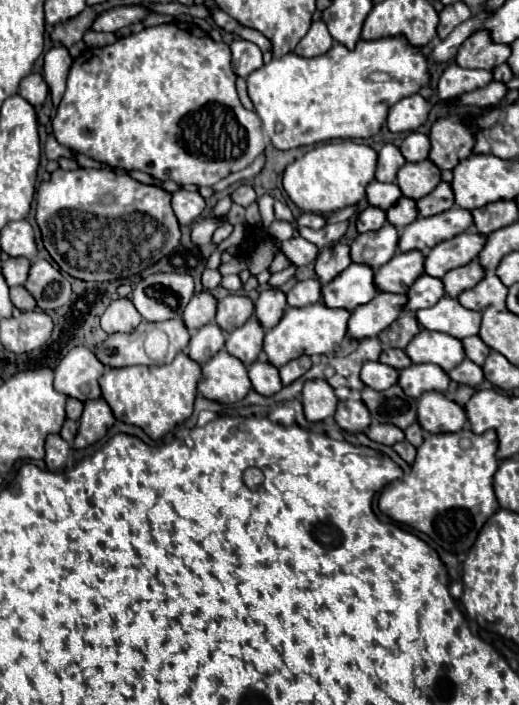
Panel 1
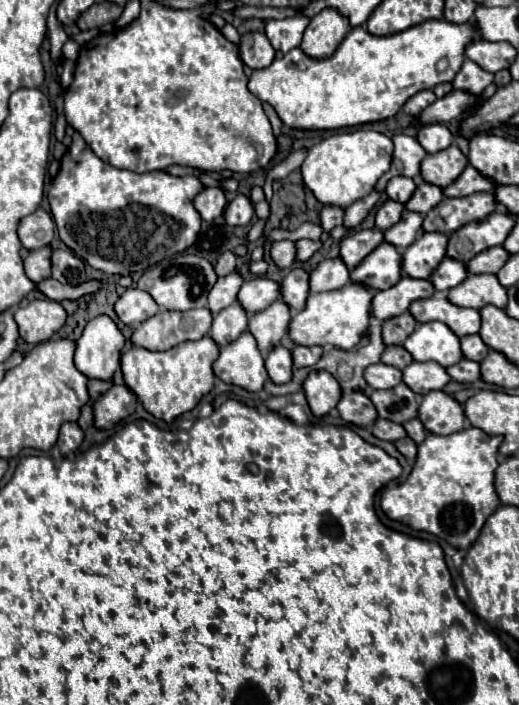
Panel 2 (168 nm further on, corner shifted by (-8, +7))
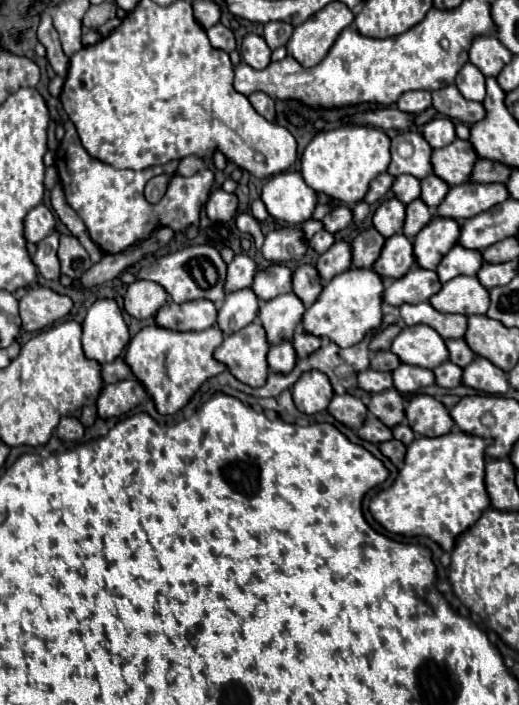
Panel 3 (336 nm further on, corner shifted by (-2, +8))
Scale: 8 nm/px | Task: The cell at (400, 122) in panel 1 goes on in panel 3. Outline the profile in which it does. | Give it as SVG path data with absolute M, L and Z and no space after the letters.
M407 92L397 100L397 108L403 112L421 114L431 106L431 94L429 92Z

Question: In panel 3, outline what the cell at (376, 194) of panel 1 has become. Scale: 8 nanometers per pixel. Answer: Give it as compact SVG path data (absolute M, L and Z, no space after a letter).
M397 176L393 186L391 186L391 192L395 194L395 198L403 204L409 204L413 200L419 198L419 180L417 178L411 178L411 176Z

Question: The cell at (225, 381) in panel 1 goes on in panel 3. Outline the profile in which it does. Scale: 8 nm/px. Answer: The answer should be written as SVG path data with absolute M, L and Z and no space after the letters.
M253 320L243 330L227 336L215 350L213 358L227 366L227 370L247 386L263 386L269 374L267 366L267 338L259 320Z

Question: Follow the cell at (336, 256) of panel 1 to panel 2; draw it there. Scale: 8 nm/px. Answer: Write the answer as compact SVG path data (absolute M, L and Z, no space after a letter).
M359 229L359 231L355 231L343 239L339 255L345 261L345 265L349 267L349 271L353 271L375 247L379 247L383 243L383 239L385 237L381 231Z

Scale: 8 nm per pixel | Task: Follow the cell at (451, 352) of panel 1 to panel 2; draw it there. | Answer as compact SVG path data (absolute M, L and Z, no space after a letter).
M439 321L417 325L413 335L405 339L403 347L415 361L437 361L441 367L451 367L463 357L459 337Z

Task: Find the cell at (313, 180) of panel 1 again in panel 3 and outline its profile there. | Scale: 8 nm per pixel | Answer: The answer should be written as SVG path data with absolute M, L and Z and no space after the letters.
M347 126L321 132L307 144L301 156L301 176L315 192L323 192L329 198L351 206L363 200L369 182L383 174L389 162L389 136L385 132L367 126Z

